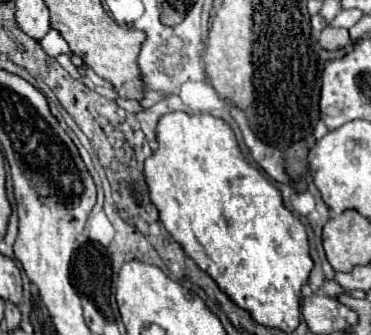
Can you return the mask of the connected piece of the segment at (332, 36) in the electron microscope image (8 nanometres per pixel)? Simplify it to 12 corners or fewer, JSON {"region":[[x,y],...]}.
{"region":[[327,26],[319,44],[329,52],[351,44],[347,30]]}

